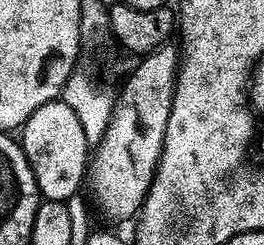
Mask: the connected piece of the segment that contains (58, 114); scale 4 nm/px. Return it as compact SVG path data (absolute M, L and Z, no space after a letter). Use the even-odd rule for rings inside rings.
M56 98L42 104L23 123L21 135L22 150L35 175L40 197L43 200L70 201L70 196L84 187L89 167L89 145L77 114L73 114L62 99Z

